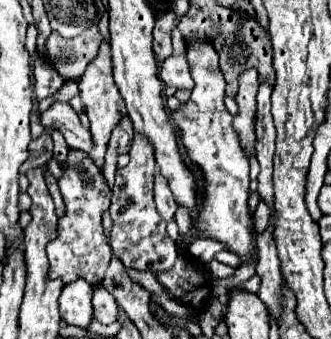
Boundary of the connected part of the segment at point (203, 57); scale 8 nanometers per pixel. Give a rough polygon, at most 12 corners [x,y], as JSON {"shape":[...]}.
{"shape":[[187,43],[195,81],[173,113],[205,175],[199,233],[253,257],[249,161],[217,51]]}

